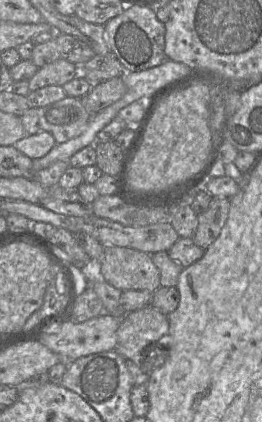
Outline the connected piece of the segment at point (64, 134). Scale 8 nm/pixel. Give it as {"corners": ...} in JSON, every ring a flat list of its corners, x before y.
{"corners":[[66,96,60,101,45,107,29,108,21,117,21,123,27,135,50,133,55,143,64,143,83,131,90,121,90,115,82,104,82,98]]}

